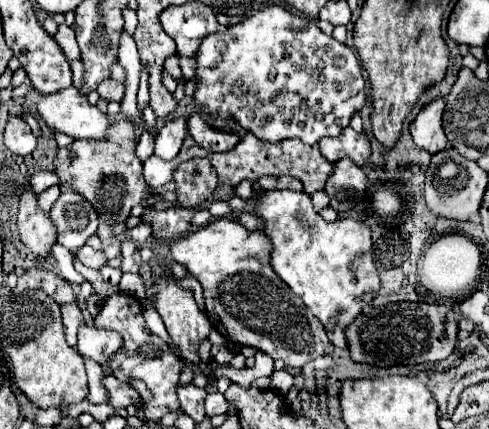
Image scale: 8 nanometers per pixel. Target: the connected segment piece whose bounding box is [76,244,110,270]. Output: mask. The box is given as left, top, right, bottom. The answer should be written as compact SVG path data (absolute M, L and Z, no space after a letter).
M88 244L82 246L82 248L76 252L76 256L78 256L78 260L80 260L82 264L86 264L88 268L96 268L96 270L100 270L100 268L106 266L106 264L110 264L108 258L104 256L104 250L94 250L94 248L90 248Z

